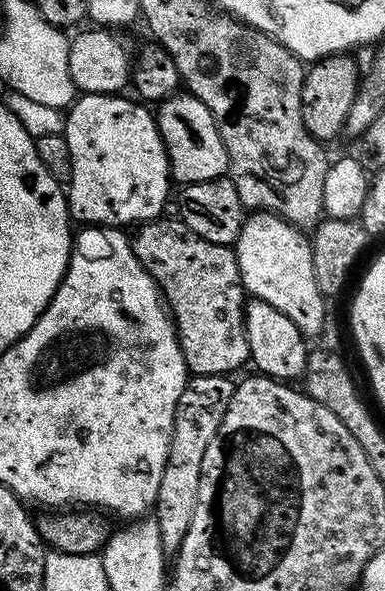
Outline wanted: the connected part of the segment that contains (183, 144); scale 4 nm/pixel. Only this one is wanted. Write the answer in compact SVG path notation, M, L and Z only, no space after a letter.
M180 91L166 101L158 102L155 122L167 152L172 182L180 186L205 183L228 172L225 143L217 131L217 123L209 107L205 107L201 99L186 91Z

